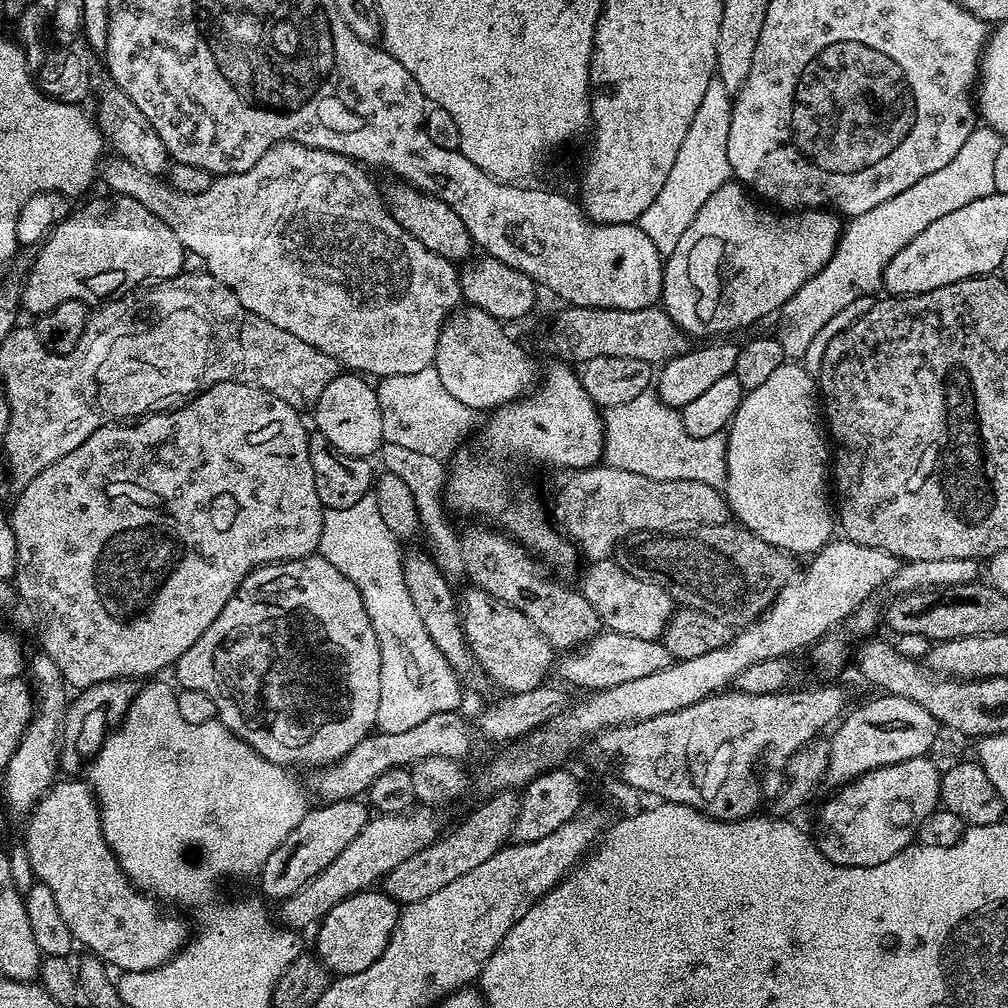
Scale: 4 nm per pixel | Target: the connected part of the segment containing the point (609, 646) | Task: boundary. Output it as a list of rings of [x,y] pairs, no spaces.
[[[601,631],[600,635],[589,640],[587,644],[561,655],[558,660],[558,672],[568,684],[583,690],[595,690],[618,686],[621,682],[630,682],[633,678],[643,678],[658,670],[666,670],[673,664],[670,650],[659,639],[627,637],[626,634]]]

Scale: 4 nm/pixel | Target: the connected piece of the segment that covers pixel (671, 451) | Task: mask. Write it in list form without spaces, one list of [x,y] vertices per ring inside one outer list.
[[[651,391],[638,394],[638,398],[630,398],[630,402],[622,402],[622,406],[614,406],[603,413],[604,418],[604,455],[603,463],[610,468],[625,468],[634,474],[646,474],[646,478],[655,480],[685,480],[686,482],[704,482],[706,486],[723,489],[728,483],[728,437],[721,434],[710,438],[694,438],[686,434],[680,421],[677,409],[666,406],[660,397]]]

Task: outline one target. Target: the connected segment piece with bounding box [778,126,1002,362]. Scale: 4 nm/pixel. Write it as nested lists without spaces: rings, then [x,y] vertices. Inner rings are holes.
[[[987,126],[976,127],[970,134],[970,138],[966,138],[962,150],[958,150],[958,154],[954,154],[954,158],[950,158],[950,162],[946,162],[946,166],[942,166],[942,170],[934,170],[934,174],[926,174],[926,178],[921,178],[919,182],[914,182],[914,186],[902,190],[902,194],[894,194],[894,198],[874,206],[874,210],[866,210],[866,214],[853,216],[847,221],[840,238],[840,247],[836,249],[832,261],[821,272],[809,278],[784,303],[784,307],[778,313],[778,319],[784,323],[784,333],[779,333],[778,339],[785,357],[789,361],[796,362],[804,358],[800,356],[806,355],[811,350],[816,335],[839,312],[846,311],[855,300],[870,295],[875,288],[879,289],[884,279],[884,268],[892,261],[894,254],[898,254],[898,250],[902,250],[911,240],[918,238],[918,234],[922,234],[922,230],[926,230],[926,226],[930,226],[930,222],[935,222],[936,219],[942,218],[945,214],[950,214],[953,210],[961,208],[961,206],[967,206],[969,202],[974,202],[978,198],[986,198],[996,191],[994,186],[994,162],[998,159],[998,150],[1001,143],[1001,133]]]

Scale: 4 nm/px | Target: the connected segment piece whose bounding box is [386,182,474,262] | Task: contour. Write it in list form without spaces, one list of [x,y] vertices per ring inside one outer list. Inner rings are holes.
[[[392,182],[388,192],[386,188],[386,203],[390,215],[404,230],[414,234],[426,250],[453,262],[467,261],[473,255],[472,235],[466,230],[466,222],[462,222],[455,210],[432,193],[414,188],[411,184]]]

